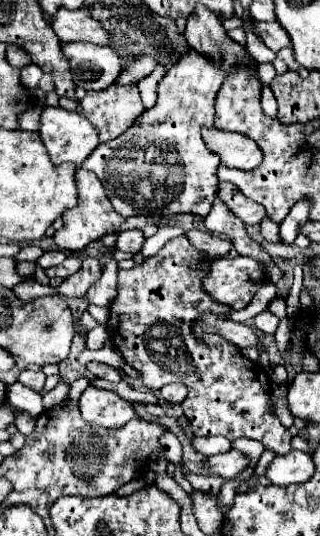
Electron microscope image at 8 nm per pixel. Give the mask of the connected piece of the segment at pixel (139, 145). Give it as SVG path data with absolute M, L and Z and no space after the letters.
M190 51L180 59L180 63L164 75L158 83L158 101L152 109L146 109L132 129L122 133L120 137L100 143L84 161L82 169L92 171L100 177L108 199L112 201L116 213L122 217L132 215L174 215L174 213L196 213L206 217L214 203L214 195L218 189L216 169L220 165L220 157L206 149L202 141L202 129L214 127L214 97L218 89L206 89L206 75L200 75L200 55Z

